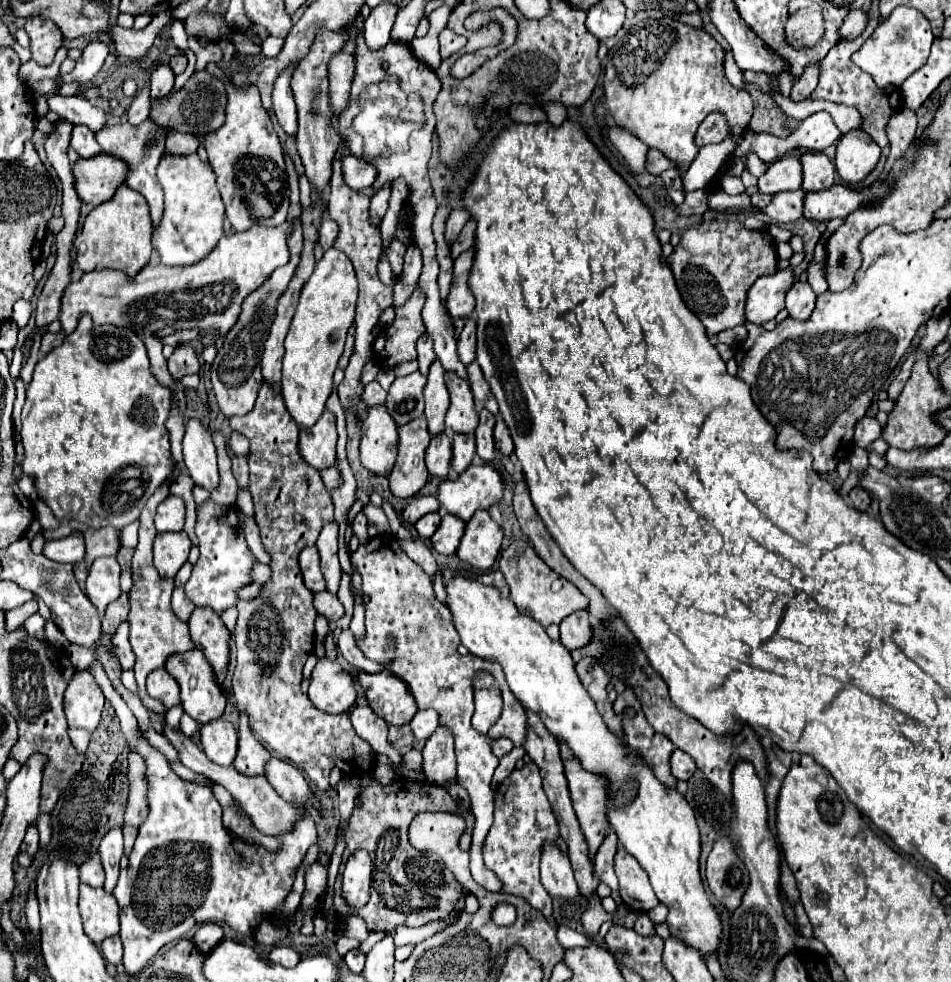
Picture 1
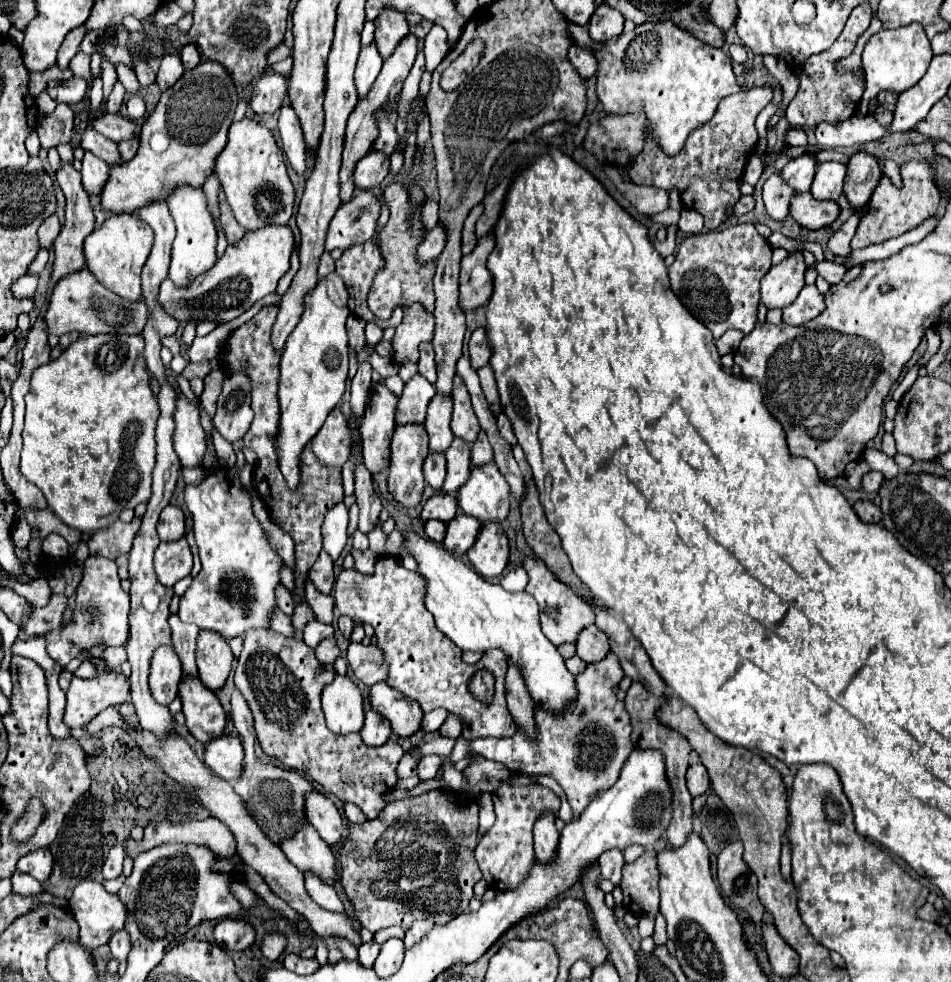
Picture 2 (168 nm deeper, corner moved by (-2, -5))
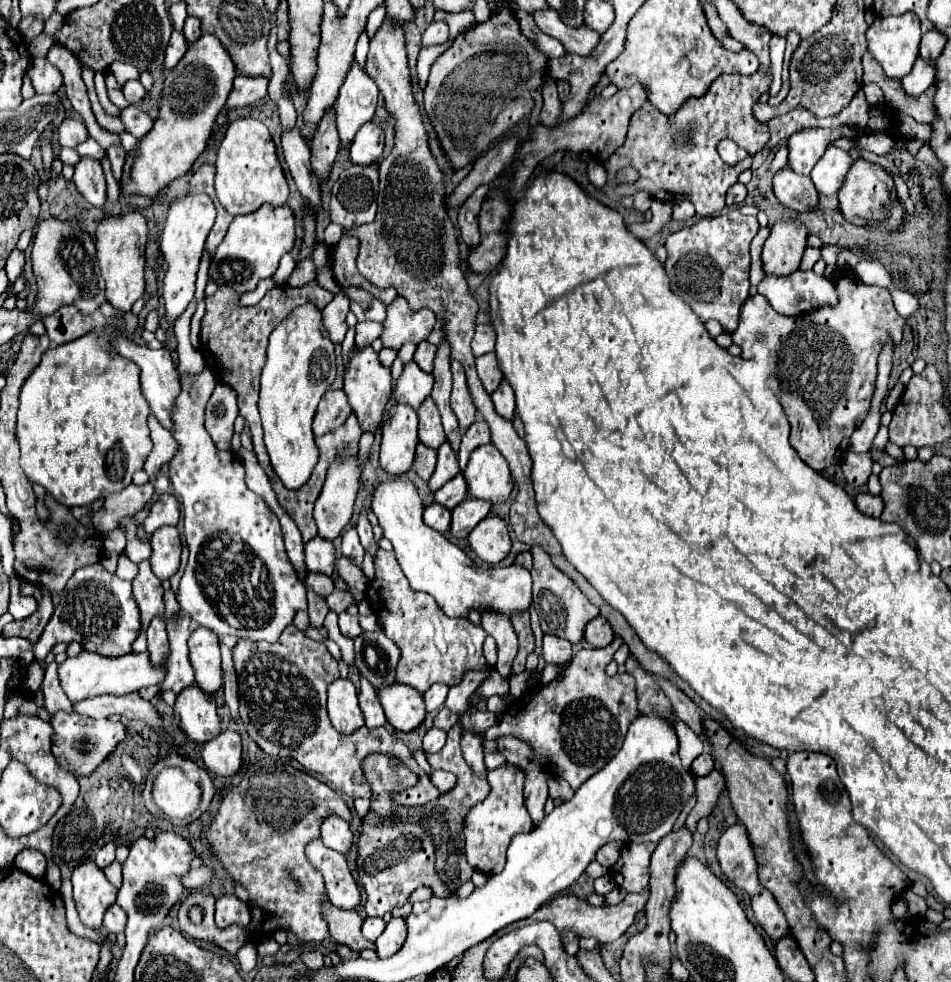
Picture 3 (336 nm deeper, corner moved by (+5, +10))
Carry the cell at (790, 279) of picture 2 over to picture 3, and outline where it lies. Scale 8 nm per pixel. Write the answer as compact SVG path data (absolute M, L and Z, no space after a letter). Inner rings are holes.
M777 221L771 227L771 235L763 245L763 271L765 275L785 277L799 269L805 243L807 227L799 221Z

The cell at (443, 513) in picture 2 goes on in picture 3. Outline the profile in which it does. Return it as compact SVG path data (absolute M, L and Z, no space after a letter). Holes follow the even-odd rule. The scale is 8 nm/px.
M460 472L434 493L434 500L447 509L453 509L465 499L465 495L467 495L467 485L463 473Z

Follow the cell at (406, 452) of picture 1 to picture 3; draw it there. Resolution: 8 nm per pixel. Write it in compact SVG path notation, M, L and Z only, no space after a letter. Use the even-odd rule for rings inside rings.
M393 405L381 429L381 469L403 475L411 469L417 439L417 413L411 405Z

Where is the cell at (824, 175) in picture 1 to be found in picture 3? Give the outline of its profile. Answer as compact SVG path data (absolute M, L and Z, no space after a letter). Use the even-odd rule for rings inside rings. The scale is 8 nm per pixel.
M829 147L827 153L823 153L821 161L811 171L811 179L817 187L817 191L821 195L837 193L849 167L851 167L851 163L853 163L853 159L849 157L847 151L837 149L837 147Z

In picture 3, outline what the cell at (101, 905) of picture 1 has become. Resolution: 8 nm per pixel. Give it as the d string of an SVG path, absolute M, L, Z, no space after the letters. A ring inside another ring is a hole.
M93 861L77 865L71 883L73 883L73 899L83 925L99 929L103 913L115 903L117 887L107 881L103 871Z

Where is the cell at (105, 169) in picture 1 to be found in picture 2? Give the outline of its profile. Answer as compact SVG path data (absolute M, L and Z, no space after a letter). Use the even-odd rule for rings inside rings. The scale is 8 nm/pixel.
M204 60L196 68L186 70L172 88L162 92L156 110L142 124L142 146L138 148L134 160L130 160L130 164L118 164L110 168L110 180L106 182L106 188L100 198L102 208L114 214L134 214L156 200L166 202L170 192L178 186L202 188L204 180L214 172L214 162L218 154L226 146L228 128L232 124L236 104L236 86L220 62ZM152 132L168 132L170 144L166 152L156 152L150 146Z

